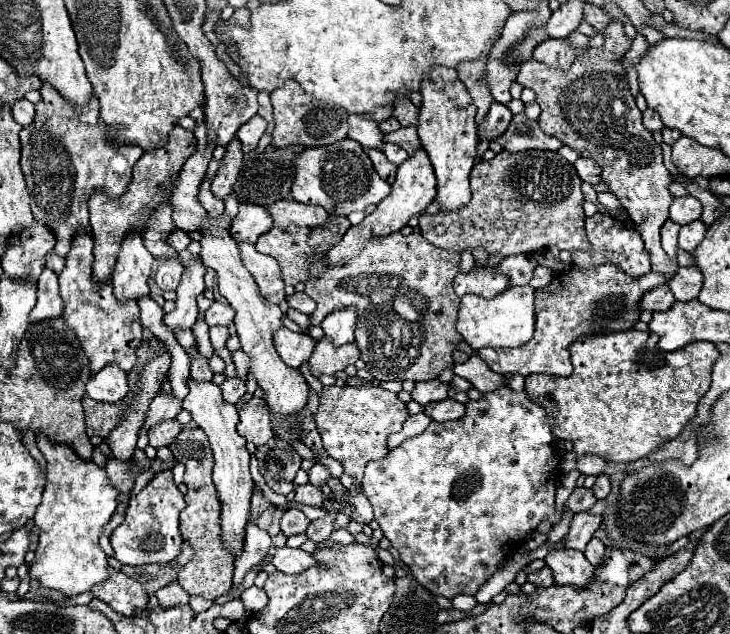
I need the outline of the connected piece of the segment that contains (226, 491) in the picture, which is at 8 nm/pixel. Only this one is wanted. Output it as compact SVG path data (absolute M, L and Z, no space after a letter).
M189 380L187 382L189 394L183 400L183 408L189 410L191 418L197 422L197 426L207 434L215 466L213 466L213 482L219 492L221 502L221 542L225 550L229 550L235 558L243 552L245 542L245 526L249 520L249 500L253 494L253 478L249 474L249 452L245 448L243 436L237 434L237 408L223 402L221 388L215 382L199 382Z

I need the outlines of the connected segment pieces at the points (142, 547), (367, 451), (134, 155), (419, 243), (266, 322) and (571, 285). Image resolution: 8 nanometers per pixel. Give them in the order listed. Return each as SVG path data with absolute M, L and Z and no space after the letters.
M169 470L155 474L149 484L129 500L129 508L125 512L125 520L113 530L111 546L115 550L115 558L121 564L143 566L143 564L165 564L177 558L181 552L181 532L179 532L179 512L185 508L185 500L177 490L173 476Z
M381 386L323 388L321 404L315 412L315 422L323 438L323 448L331 458L341 462L345 474L349 476L363 476L363 468L369 460L381 460L389 452L387 438L393 432L399 432L407 418L407 406L397 398L397 394L387 392Z
M49 84L41 88L41 96L43 100L35 106L37 116L33 124L21 130L21 170L25 174L27 190L31 194L31 210L33 210L35 222L41 222L43 226L51 228L51 232L57 238L55 252L59 256L65 256L79 228L85 228L87 234L91 234L89 210L87 210L87 202L91 194L101 190L109 198L117 200L127 190L131 182L131 170L135 162L141 158L143 150L137 145L119 144L119 142L107 140L105 124L99 120L99 100L95 96L87 106L71 106Z
M331 216L325 226L313 228L309 232L309 246L313 254L309 254L309 280L305 282L305 294L317 302L315 312L309 316L309 326L319 326L327 314L333 310L343 310L345 306L357 308L357 330L355 344L361 352L361 360L365 362L365 370L371 372L373 378L387 380L411 380L423 382L429 378L437 378L445 368L453 366L453 352L457 350L457 342L463 338L457 336L457 312L459 312L459 296L453 292L453 280L459 272L459 256L457 252L441 250L429 244L419 232L411 232L403 236L401 232L393 232L381 238L371 238L365 244L361 254L349 258L341 266L325 266L325 254L341 242L343 234L349 230L347 216Z
M225 214L217 220L211 220L211 218L203 220L203 224L201 224L203 240L201 240L199 258L205 266L211 266L217 272L217 290L235 310L235 326L237 326L237 336L241 340L241 350L245 354L249 354L251 374L255 376L259 388L265 390L265 402L267 402L271 416L273 416L275 434L285 438L287 442L301 440L299 424L295 424L295 422L287 424L287 418L297 416L307 406L309 386L307 386L301 370L285 366L283 360L279 358L275 346L273 346L273 334L279 328L283 328L283 316L285 314L279 310L277 304L267 302L259 294L253 276L245 270L245 266L239 258L239 248L237 248L237 242L229 234L229 224L231 224L231 220Z
M601 264L589 270L571 266L565 274L555 274L551 284L535 290L535 312L537 324L533 338L521 348L481 348L477 354L487 366L501 374L521 374L529 376L533 372L553 374L553 376L571 376L571 358L569 346L583 336L597 336L609 332L621 332L633 328L639 322L639 300L649 290L665 284L665 274L651 270L641 278L629 278L623 270L617 270L613 264Z

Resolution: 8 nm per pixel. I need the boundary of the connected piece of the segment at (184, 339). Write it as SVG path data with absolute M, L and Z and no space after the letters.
M176 330L174 332L178 343L185 349L186 352L191 353L193 345L195 346L195 337L193 336L192 330Z

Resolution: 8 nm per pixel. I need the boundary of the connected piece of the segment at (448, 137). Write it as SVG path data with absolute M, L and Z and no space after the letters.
M433 66L421 82L421 108L419 108L419 138L423 148L427 150L431 164L437 174L437 198L439 210L453 212L467 206L471 198L469 190L469 172L475 164L477 156L477 124L475 124L475 112L471 96L467 94L465 86L457 80L457 74L453 68Z

